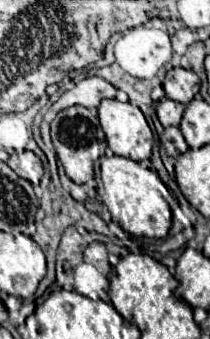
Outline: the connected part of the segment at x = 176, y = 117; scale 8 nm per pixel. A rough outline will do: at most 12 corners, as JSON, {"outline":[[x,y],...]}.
{"outline":[[161,99],[157,117],[163,127],[179,125],[185,105]]}

